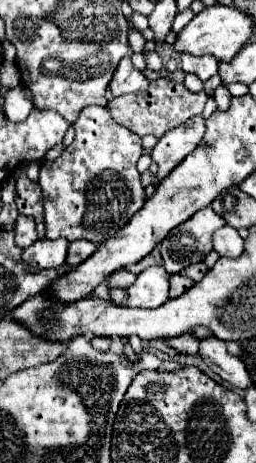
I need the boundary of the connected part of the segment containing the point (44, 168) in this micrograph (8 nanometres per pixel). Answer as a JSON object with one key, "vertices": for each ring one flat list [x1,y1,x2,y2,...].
{"vertices":[[99,105,85,107,73,127,77,131,75,141,55,161,43,161,39,171,45,205,45,237,65,237,69,241,89,239,99,245,123,229,147,199,135,167,143,151,141,137,115,123,107,107]]}

